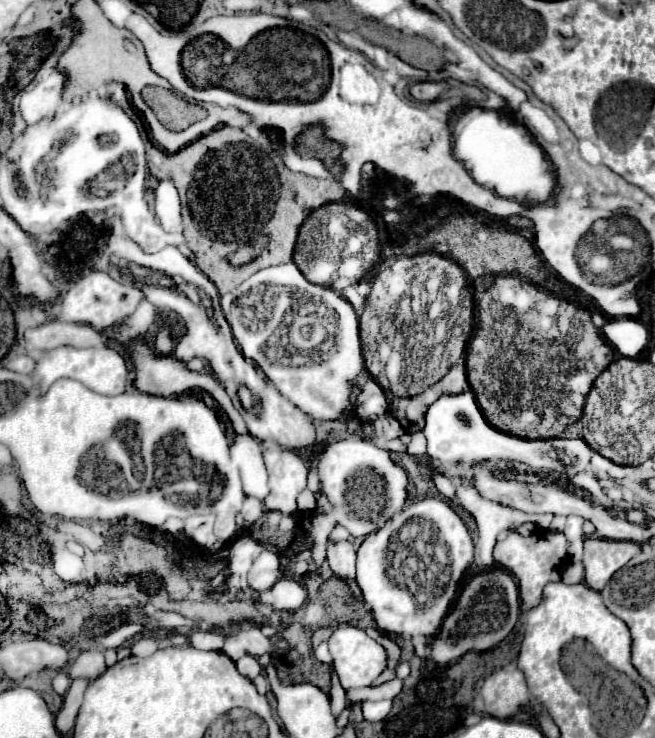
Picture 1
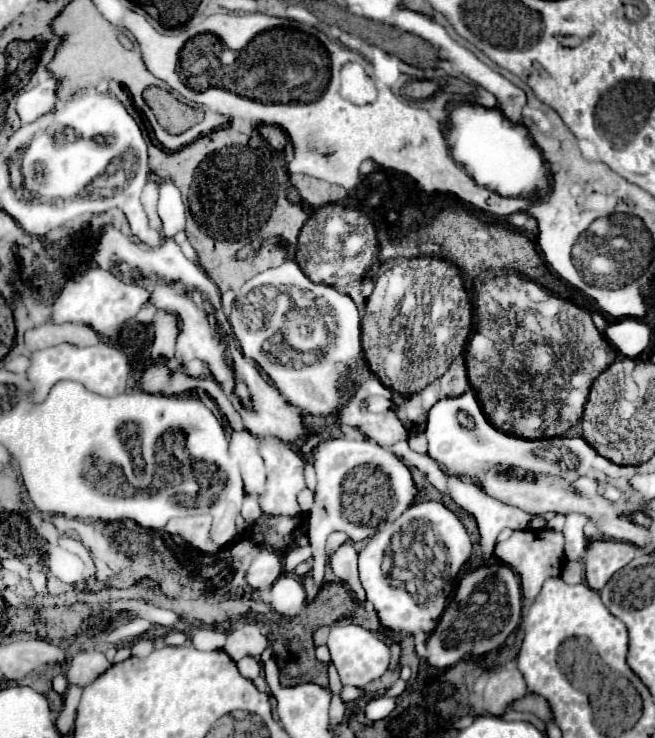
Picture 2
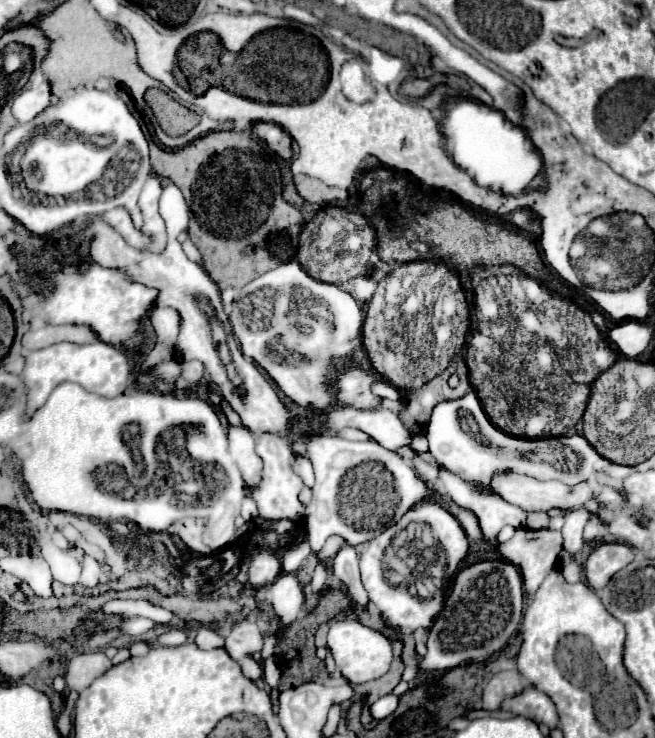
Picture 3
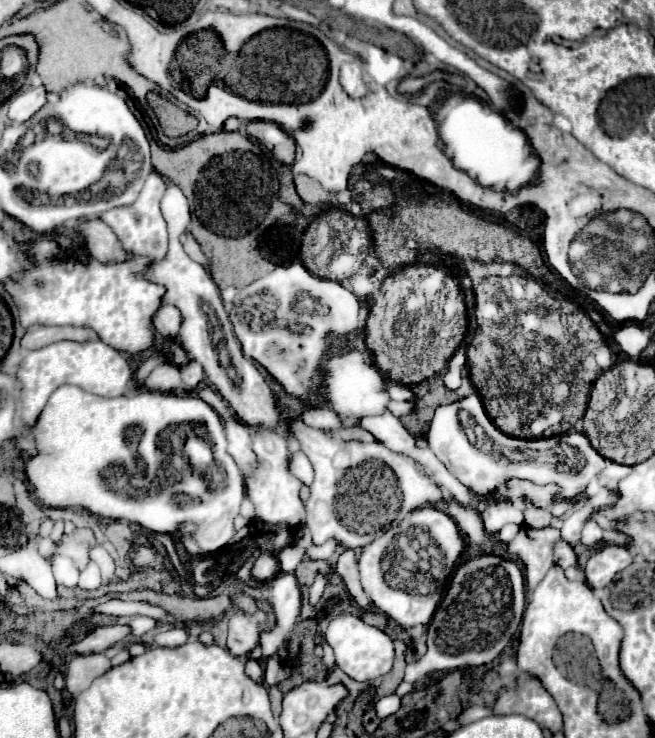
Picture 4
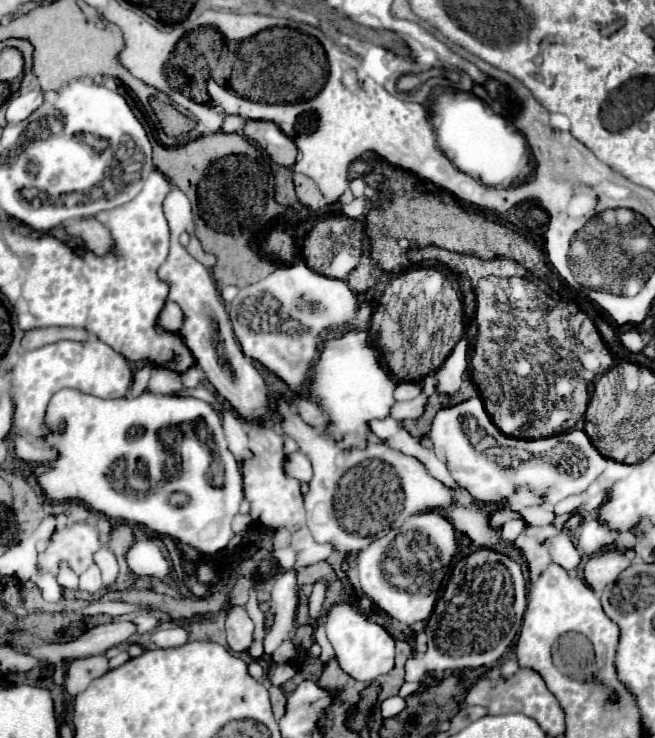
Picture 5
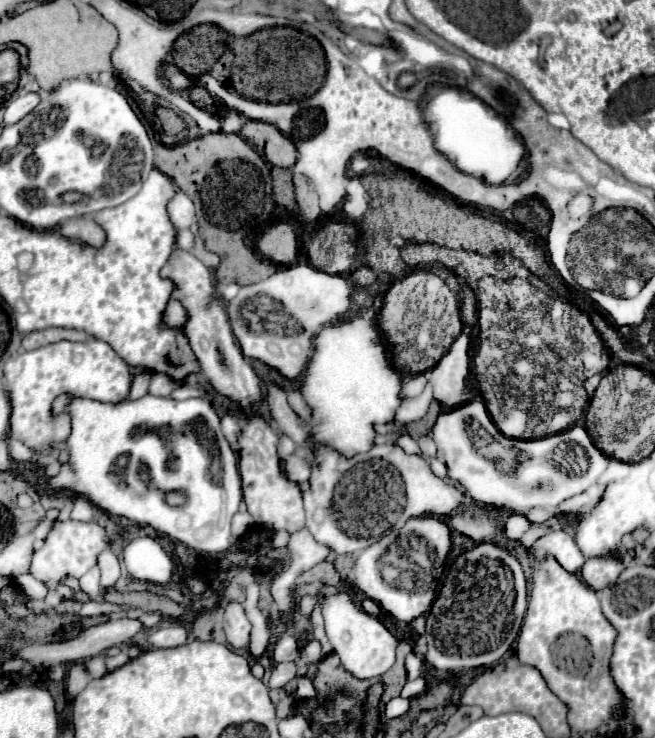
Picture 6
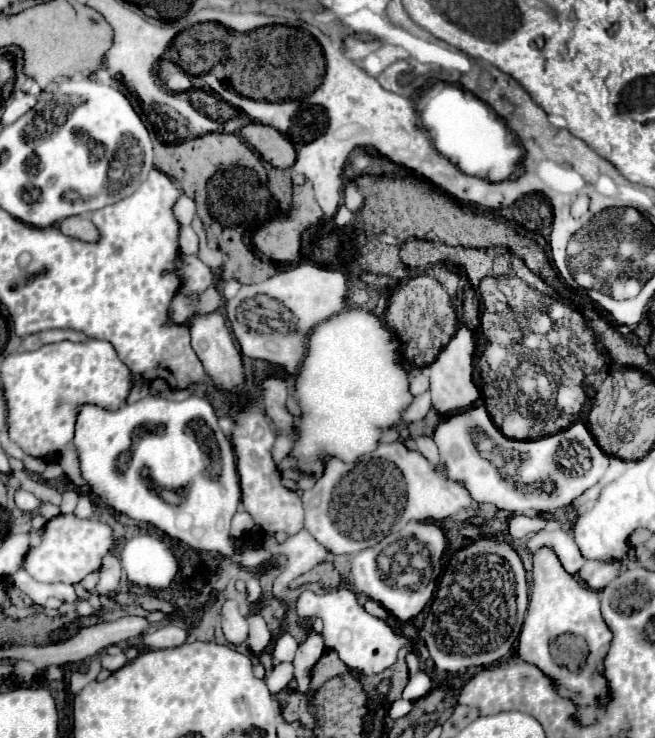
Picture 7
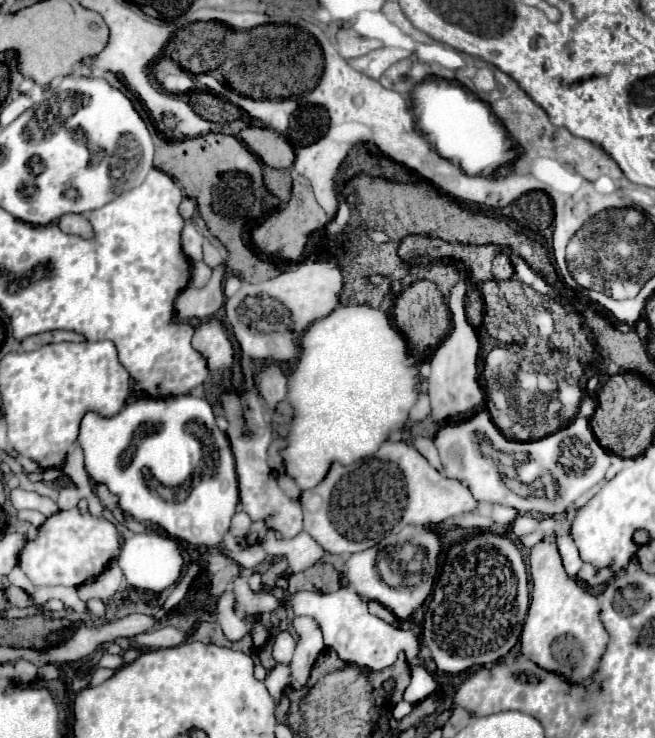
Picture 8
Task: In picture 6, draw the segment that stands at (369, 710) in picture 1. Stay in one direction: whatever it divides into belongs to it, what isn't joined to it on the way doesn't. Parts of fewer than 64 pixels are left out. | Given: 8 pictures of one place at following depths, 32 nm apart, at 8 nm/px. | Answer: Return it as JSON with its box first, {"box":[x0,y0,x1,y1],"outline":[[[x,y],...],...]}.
{"box":[384,698,410,718],"outline":[[[394,698],[394,700],[390,700],[390,702],[386,704],[384,714],[386,714],[386,718],[398,718],[398,716],[404,716],[408,710],[410,710],[410,702],[408,702],[408,700],[404,700],[404,698]]]}

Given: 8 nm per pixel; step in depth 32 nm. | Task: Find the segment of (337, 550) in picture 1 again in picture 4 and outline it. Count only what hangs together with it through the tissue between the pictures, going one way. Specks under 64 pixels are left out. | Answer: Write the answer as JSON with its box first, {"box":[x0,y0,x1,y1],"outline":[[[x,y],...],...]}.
{"box":[336,550,370,610],"outline":[[[344,550],[344,552],[340,554],[336,574],[342,576],[342,580],[344,580],[346,586],[348,586],[350,596],[358,602],[358,606],[364,608],[364,610],[368,610],[368,608],[370,608],[370,598],[366,596],[366,592],[364,592],[362,586],[360,586],[360,578],[358,578],[358,562],[356,562],[356,556],[354,556],[352,550]]]}

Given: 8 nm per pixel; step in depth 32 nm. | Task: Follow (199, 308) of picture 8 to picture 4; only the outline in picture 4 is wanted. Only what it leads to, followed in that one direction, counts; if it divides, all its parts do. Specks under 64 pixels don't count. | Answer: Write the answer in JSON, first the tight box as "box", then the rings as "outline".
{"box":[154,304,182,338],"outline":[[[166,304],[158,310],[158,314],[154,316],[154,328],[158,330],[158,334],[162,338],[176,338],[178,330],[182,324],[182,314],[176,306]]]}

